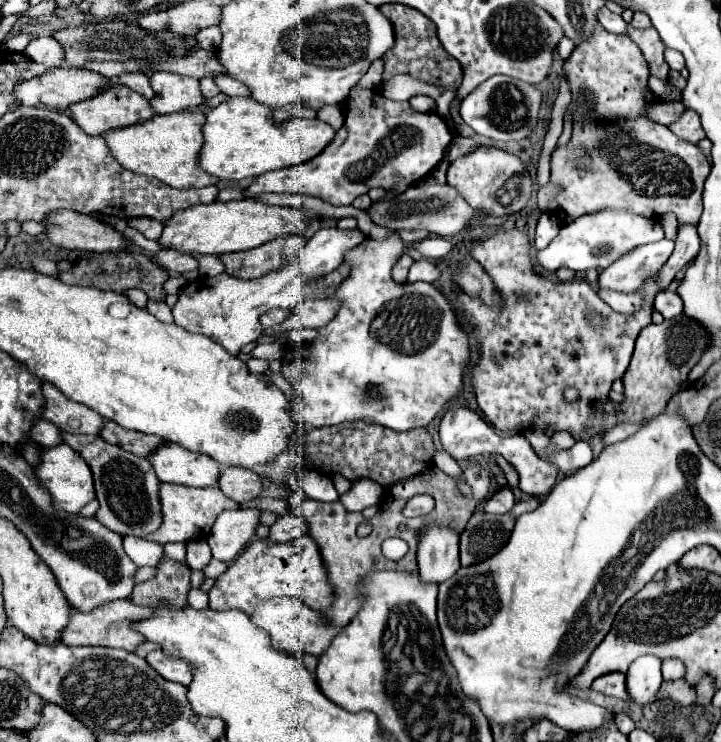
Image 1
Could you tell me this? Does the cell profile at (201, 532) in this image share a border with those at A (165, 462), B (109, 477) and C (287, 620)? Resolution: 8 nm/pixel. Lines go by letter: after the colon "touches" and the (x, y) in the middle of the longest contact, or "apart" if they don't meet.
A: touches (188, 485)
B: touches (160, 511)
C: apart

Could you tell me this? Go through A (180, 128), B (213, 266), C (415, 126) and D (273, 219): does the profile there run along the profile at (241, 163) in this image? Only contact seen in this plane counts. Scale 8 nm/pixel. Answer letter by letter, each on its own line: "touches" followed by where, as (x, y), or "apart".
A: touches (199, 152)
B: apart
C: touches (298, 163)
D: apart

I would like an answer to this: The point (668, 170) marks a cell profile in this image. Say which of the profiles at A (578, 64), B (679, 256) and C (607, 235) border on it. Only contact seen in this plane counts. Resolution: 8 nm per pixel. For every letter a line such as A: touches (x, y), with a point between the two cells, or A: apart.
A: touches (607, 118)
B: touches (688, 222)
C: touches (614, 208)

